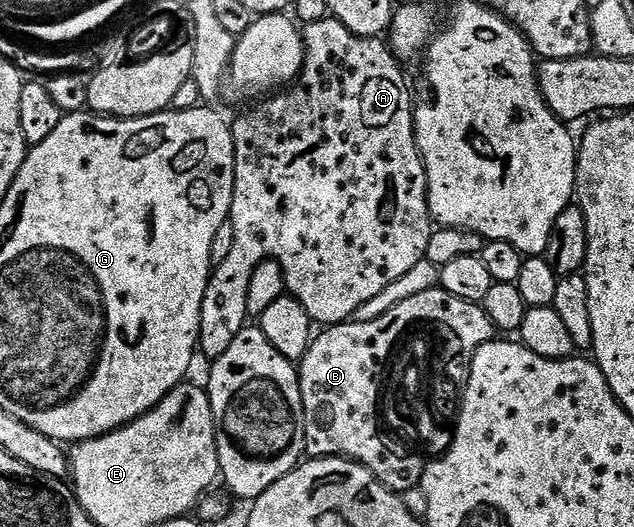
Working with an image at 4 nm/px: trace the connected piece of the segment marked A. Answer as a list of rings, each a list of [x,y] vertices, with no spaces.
[[[332,16],[319,20],[315,24],[304,24],[305,63],[301,66],[299,83],[290,85],[272,96],[266,97],[254,110],[232,119],[233,147],[235,148],[235,188],[231,200],[229,223],[235,232],[235,244],[223,264],[214,266],[207,284],[207,292],[203,292],[203,308],[201,309],[201,327],[197,344],[200,353],[206,354],[209,360],[223,356],[231,340],[239,336],[239,332],[247,325],[247,284],[251,284],[251,272],[261,262],[275,261],[283,268],[285,289],[303,308],[307,308],[307,316],[315,324],[322,327],[338,326],[341,322],[352,319],[355,311],[367,300],[375,300],[387,284],[395,284],[399,276],[404,276],[415,268],[415,264],[426,261],[427,244],[431,240],[435,223],[429,217],[429,189],[425,175],[425,161],[417,150],[417,137],[413,131],[413,115],[415,101],[409,95],[409,86],[405,83],[405,74],[401,71],[402,63],[393,53],[388,41],[381,38],[364,38],[351,28],[347,28],[339,19]]]

